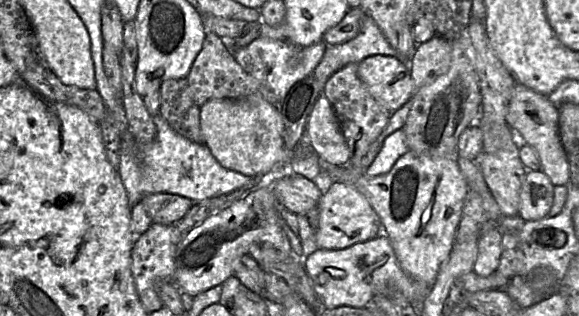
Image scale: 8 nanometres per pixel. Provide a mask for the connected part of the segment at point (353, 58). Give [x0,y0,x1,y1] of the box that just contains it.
[312,16,405,89]

